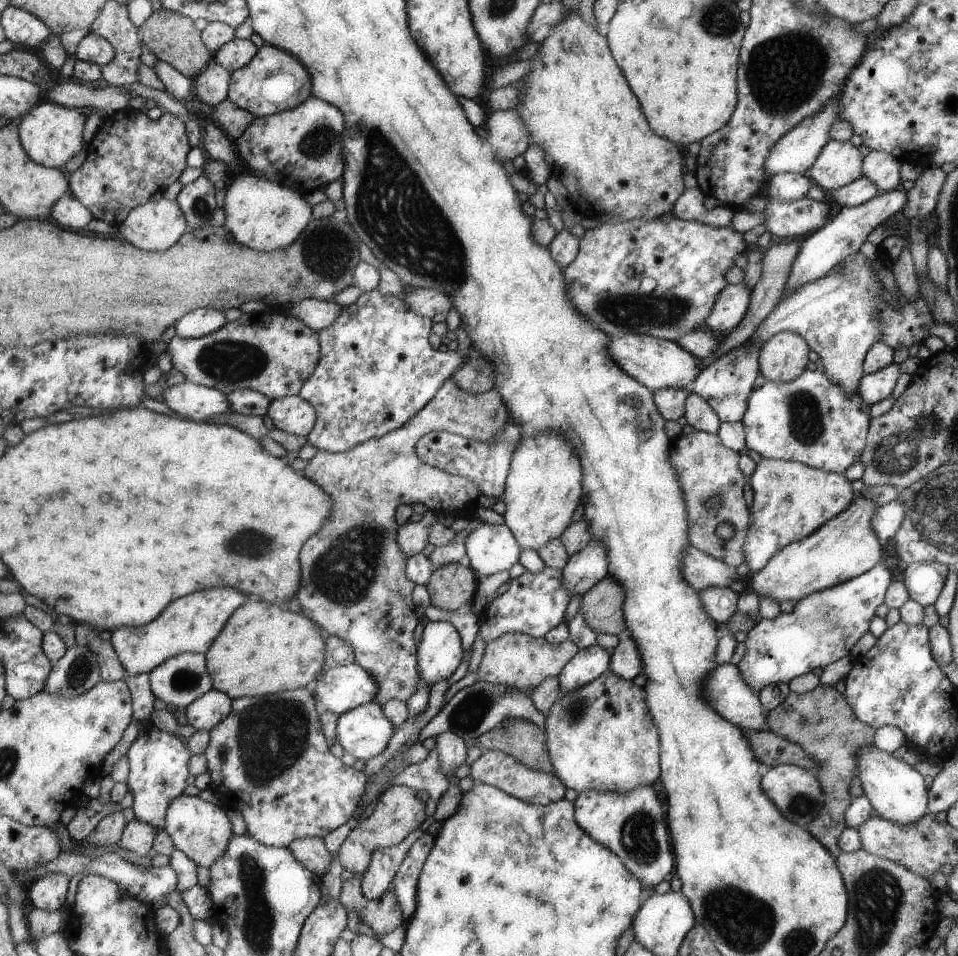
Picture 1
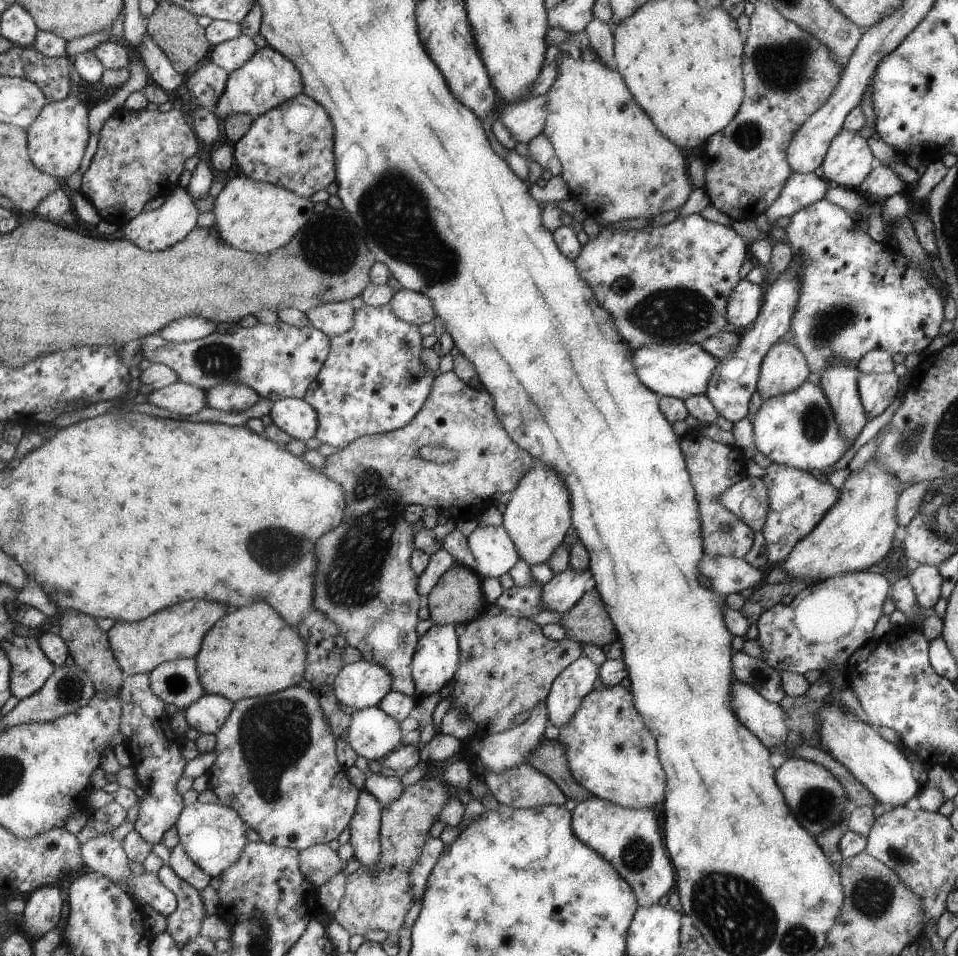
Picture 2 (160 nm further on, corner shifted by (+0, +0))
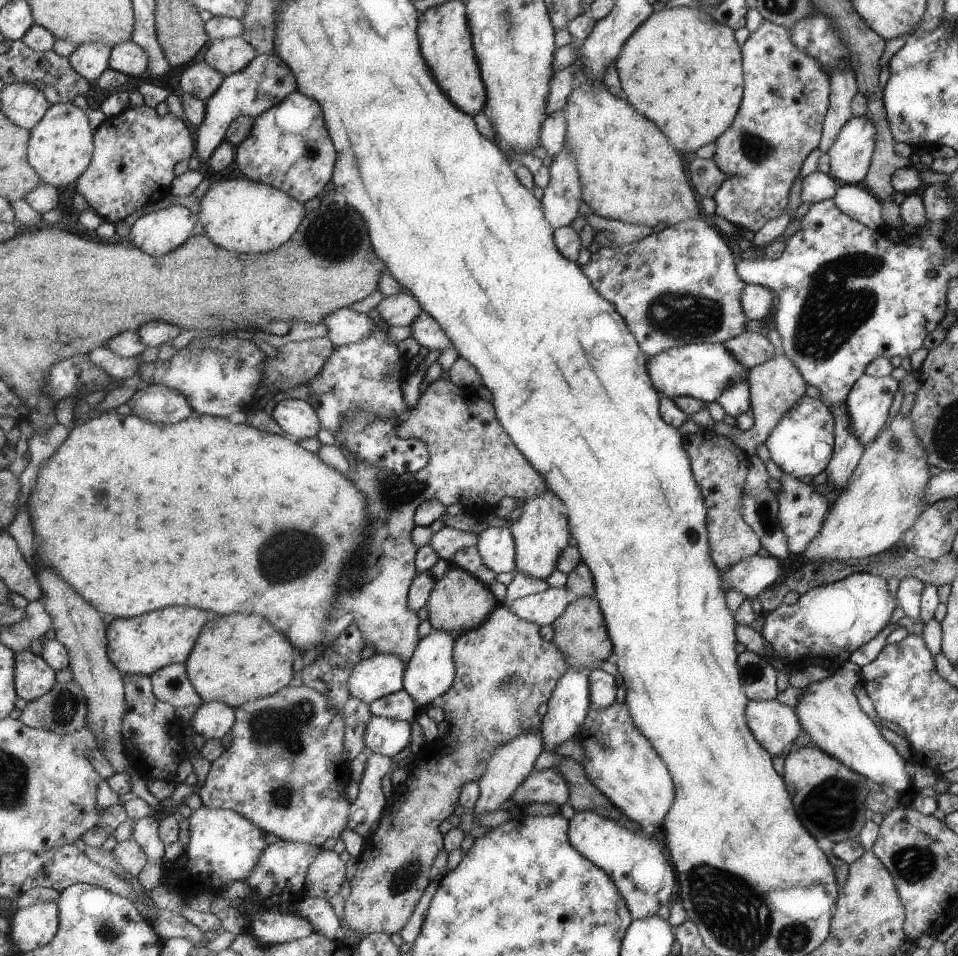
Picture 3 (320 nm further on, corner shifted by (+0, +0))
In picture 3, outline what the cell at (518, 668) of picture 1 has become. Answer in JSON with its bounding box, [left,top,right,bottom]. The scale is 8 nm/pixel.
[345,604,571,934]

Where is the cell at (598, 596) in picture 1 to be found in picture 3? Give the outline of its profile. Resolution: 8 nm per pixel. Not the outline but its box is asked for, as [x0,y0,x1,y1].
[552,596,613,673]

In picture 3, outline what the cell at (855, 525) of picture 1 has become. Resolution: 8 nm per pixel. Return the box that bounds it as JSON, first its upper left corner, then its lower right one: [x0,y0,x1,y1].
[802,413,931,562]

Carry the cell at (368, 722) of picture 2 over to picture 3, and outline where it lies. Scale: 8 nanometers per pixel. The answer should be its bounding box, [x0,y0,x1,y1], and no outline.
[366,716,413,757]

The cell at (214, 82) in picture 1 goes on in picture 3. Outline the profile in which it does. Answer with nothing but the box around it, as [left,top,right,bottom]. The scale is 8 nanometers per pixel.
[180,61,227,100]

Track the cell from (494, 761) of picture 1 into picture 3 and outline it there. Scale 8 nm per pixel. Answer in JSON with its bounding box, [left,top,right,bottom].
[511,767,570,811]

